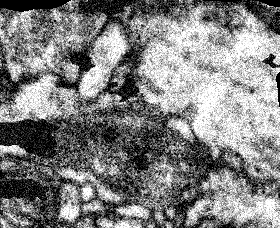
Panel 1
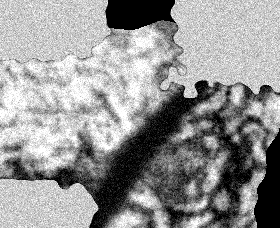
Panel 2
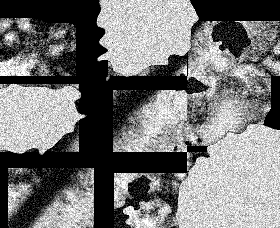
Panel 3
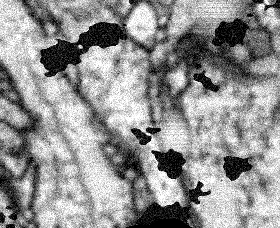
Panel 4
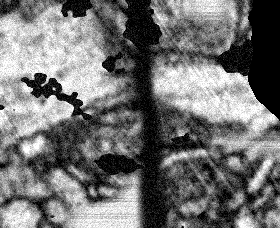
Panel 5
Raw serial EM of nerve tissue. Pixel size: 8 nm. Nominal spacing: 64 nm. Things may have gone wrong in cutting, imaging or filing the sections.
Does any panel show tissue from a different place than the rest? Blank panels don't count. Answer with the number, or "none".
4

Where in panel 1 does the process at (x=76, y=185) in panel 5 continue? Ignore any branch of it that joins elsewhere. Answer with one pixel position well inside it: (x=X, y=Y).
(x=195, y=213)

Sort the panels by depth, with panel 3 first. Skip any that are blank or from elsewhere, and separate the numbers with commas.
3, 5, 1, 2

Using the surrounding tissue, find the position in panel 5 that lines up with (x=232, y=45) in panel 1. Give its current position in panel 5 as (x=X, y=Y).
(x=39, y=28)

